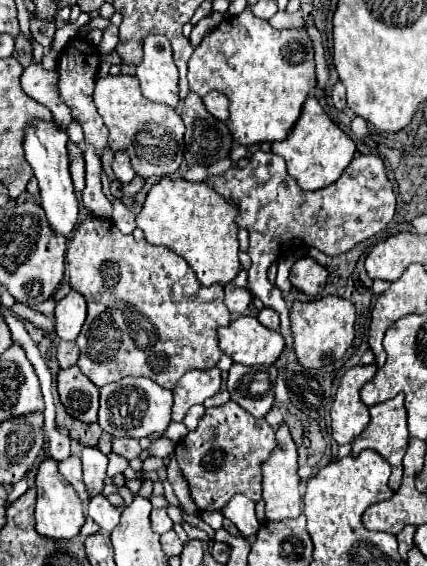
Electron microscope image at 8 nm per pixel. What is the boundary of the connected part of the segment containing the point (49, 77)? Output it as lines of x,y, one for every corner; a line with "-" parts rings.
35,61
21,75
21,85
23,85
25,93
35,97
35,101
43,103
45,107
49,107
53,113
53,121
59,121
59,129
65,131
69,127
69,123
73,121
73,117
71,117
69,107
59,99
55,83
57,83
57,73
45,71

